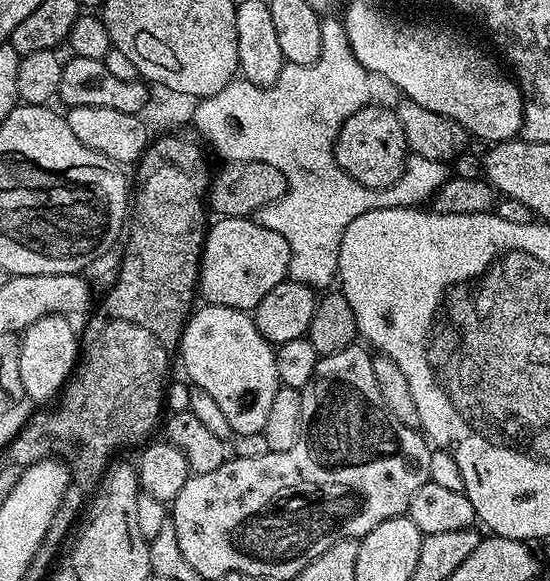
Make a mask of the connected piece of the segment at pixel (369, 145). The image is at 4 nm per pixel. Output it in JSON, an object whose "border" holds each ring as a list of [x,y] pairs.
{"border":[[[363,104],[342,124],[333,143],[336,163],[340,163],[344,172],[352,175],[352,179],[364,183],[364,187],[388,187],[396,183],[406,169],[408,150],[404,127],[400,127],[400,119],[393,108]]]}

